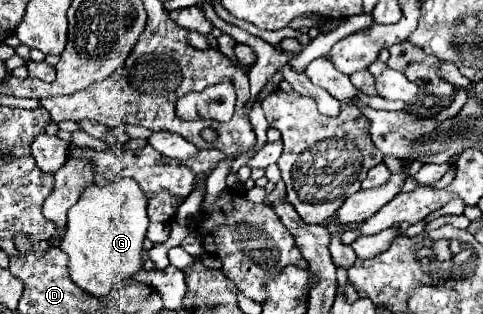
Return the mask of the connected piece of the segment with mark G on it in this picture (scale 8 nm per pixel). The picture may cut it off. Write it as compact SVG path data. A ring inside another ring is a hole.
M122 178L106 186L90 184L80 200L68 210L66 230L60 236L60 250L68 256L70 280L92 296L106 296L118 280L130 280L142 268L148 198L132 178Z

